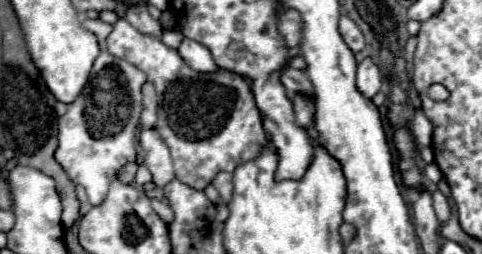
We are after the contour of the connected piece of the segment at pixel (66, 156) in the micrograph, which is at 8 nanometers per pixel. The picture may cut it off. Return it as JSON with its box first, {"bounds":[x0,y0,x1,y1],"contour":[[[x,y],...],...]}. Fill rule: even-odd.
{"bounds":[54,18,146,206],"contour":[[[86,18],[84,28],[96,34],[100,56],[94,62],[84,92],[76,102],[68,104],[68,112],[58,122],[58,148],[54,158],[60,162],[72,182],[86,188],[88,202],[96,206],[106,198],[108,184],[116,178],[118,170],[126,162],[136,162],[136,130],[142,110],[140,88],[146,82],[146,74],[142,74],[130,62],[114,58],[106,50],[106,36],[110,34],[112,24],[98,18]]]}

